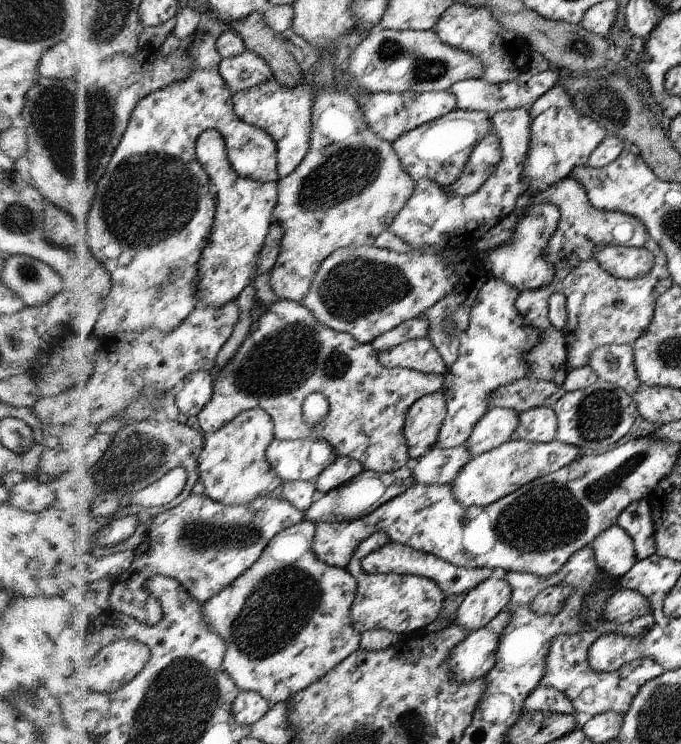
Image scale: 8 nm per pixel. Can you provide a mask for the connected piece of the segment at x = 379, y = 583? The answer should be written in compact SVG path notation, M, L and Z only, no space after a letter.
M384 532L372 534L356 549L351 564L345 568L358 582L357 597L351 609L351 619L360 633L376 628L390 630L401 637L422 633L423 628L425 629L440 616L446 596L438 584L428 576L398 573L368 574L363 569L364 558L390 542Z

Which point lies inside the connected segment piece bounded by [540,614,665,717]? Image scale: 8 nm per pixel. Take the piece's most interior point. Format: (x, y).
(568, 669)

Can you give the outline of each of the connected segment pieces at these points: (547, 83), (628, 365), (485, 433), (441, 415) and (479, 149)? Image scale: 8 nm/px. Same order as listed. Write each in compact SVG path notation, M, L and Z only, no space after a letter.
M548 69L544 72L531 74L524 70L516 80L501 83L489 83L484 79L466 79L458 81L448 88L452 94L456 95L458 108L468 111L486 111L490 115L516 108L529 107L534 102L542 98L560 79L557 72Z
M606 344L592 350L588 366L596 371L599 379L616 384L628 396L634 396L641 385L635 367L635 349L631 344Z
M492 406L476 425L475 432L468 438L466 446L473 456L487 453L511 441L519 430L520 414L512 408Z
M443 391L427 394L411 406L404 434L410 447L411 462L437 446L440 429L447 420L447 399Z
M491 132L484 140L480 140L479 145L476 145L467 172L454 186L448 186L450 193L455 197L474 194L480 186L484 186L486 178L490 178L496 172L503 158L503 147L500 146L500 138Z

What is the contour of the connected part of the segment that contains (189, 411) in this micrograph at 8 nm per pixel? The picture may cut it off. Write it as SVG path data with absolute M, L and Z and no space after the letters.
M200 371L184 380L176 391L178 406L188 416L199 416L206 404L214 398L216 379L212 371Z

